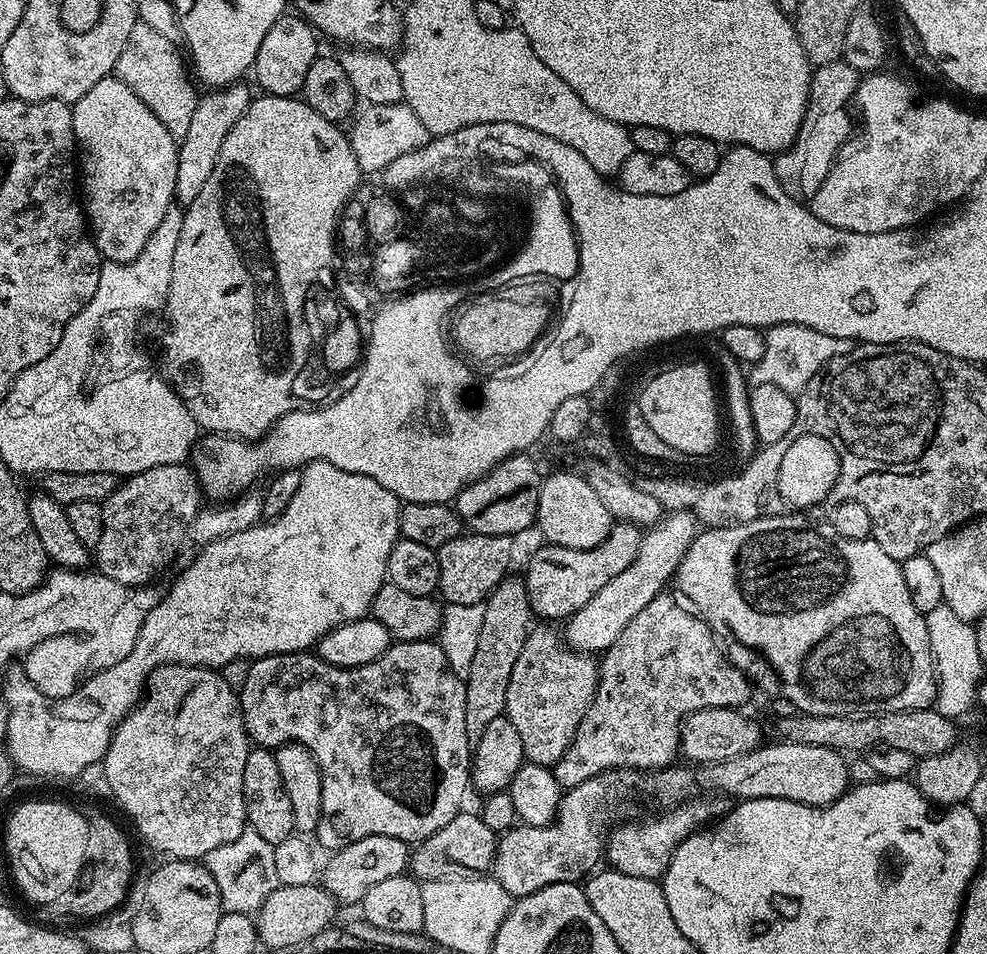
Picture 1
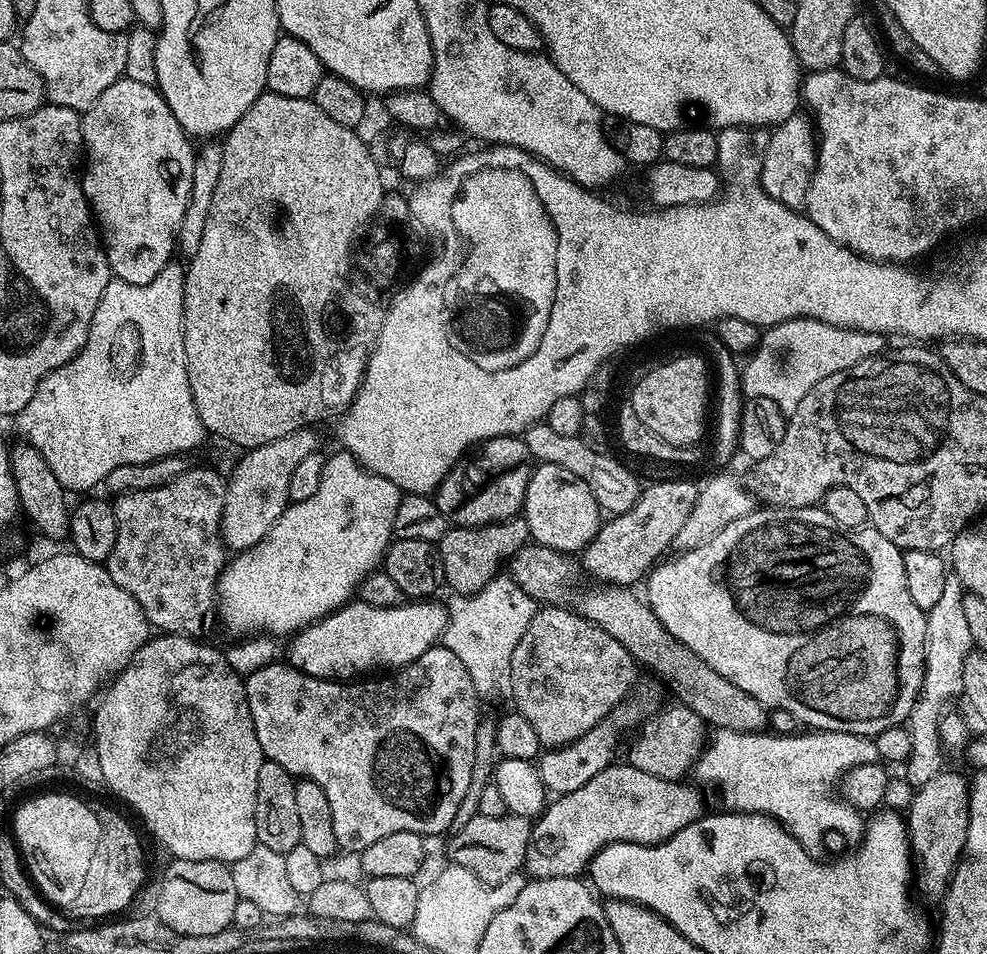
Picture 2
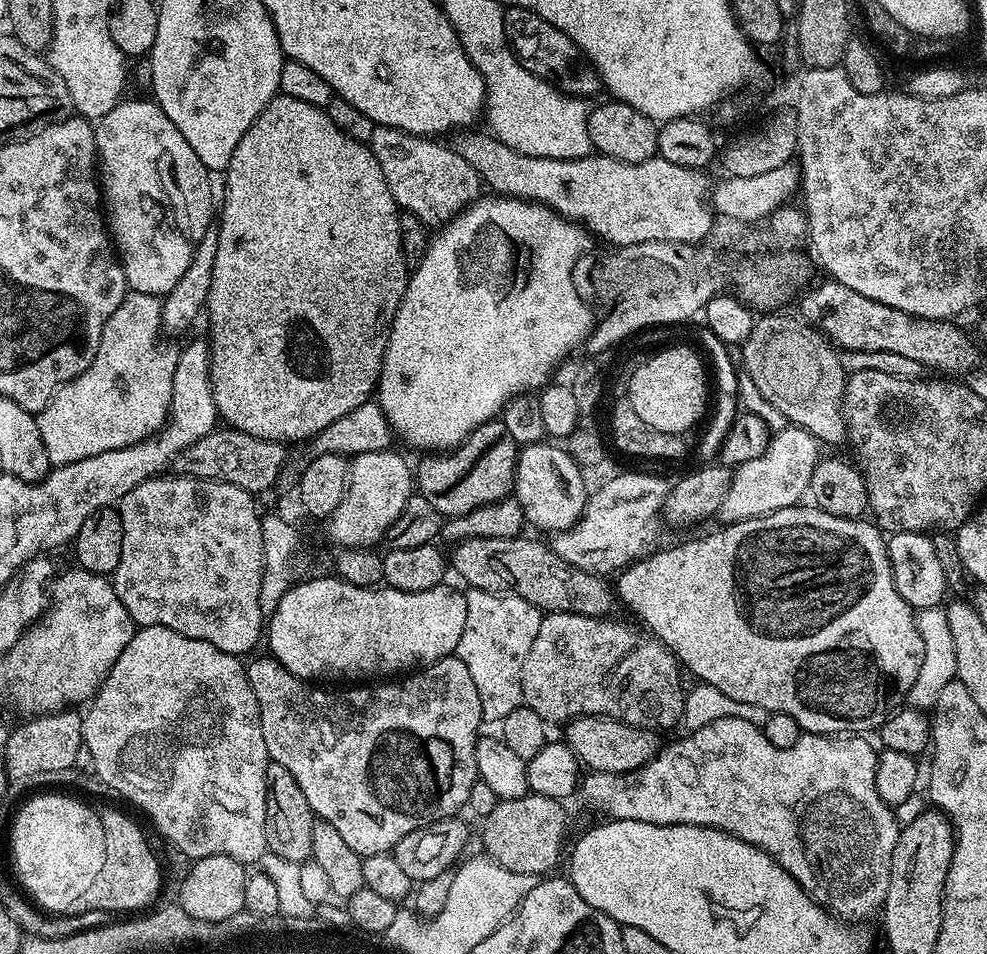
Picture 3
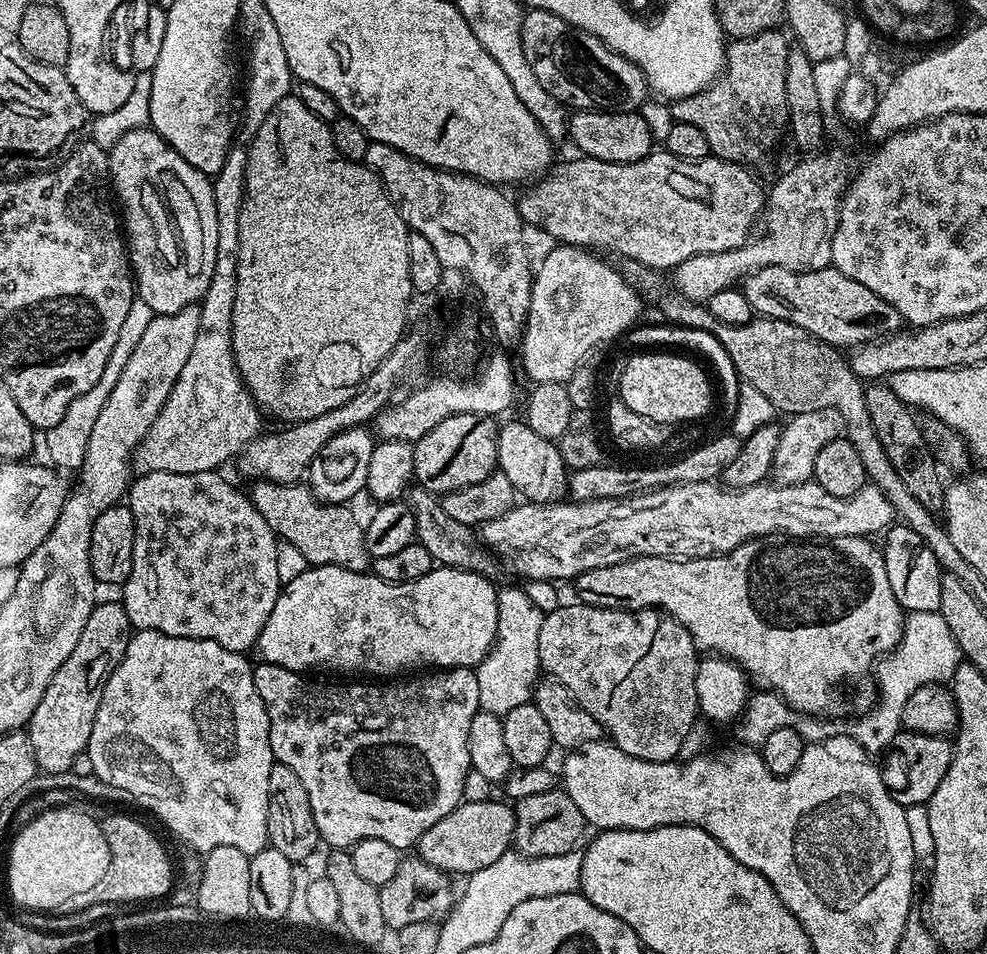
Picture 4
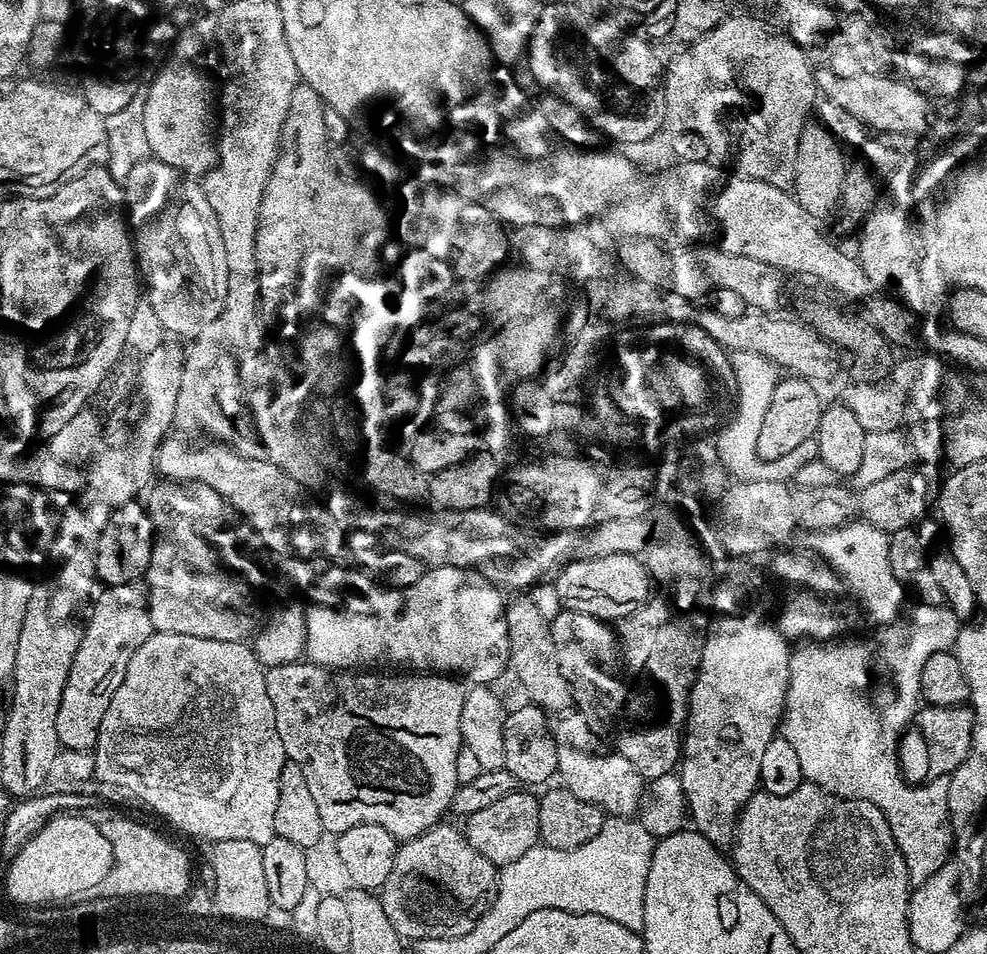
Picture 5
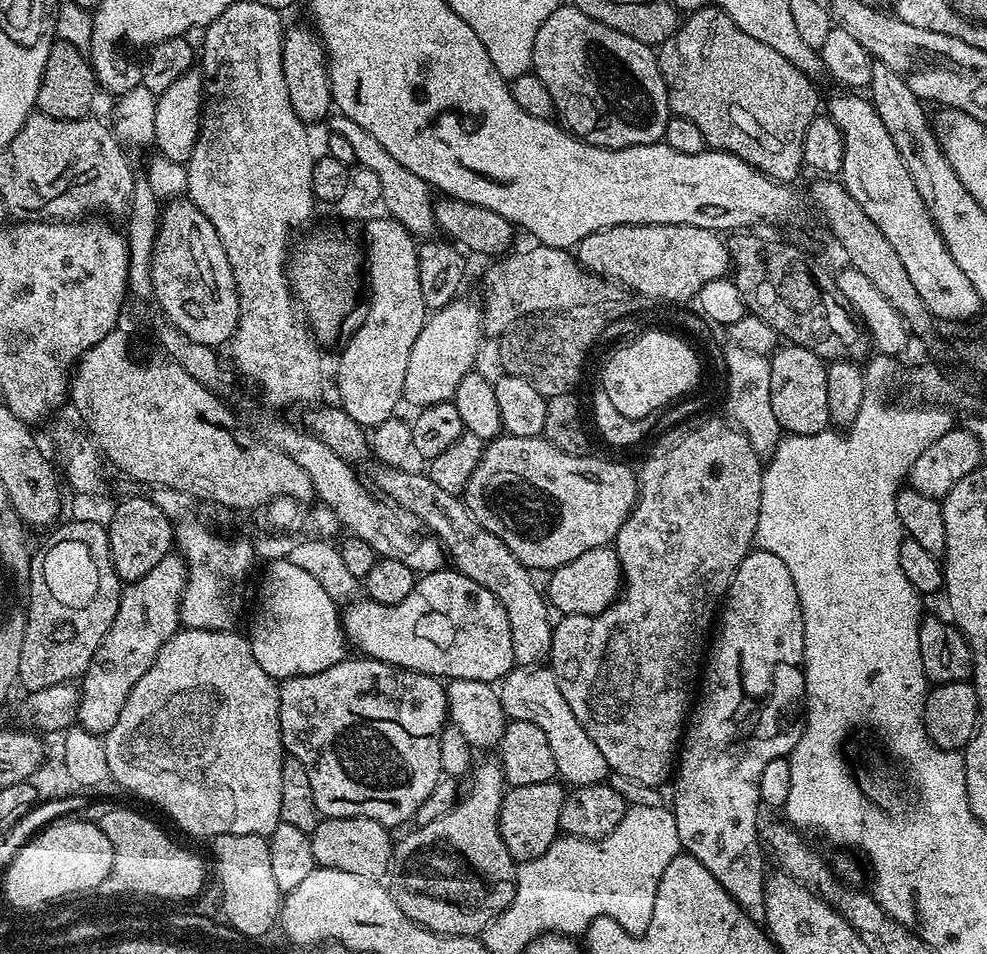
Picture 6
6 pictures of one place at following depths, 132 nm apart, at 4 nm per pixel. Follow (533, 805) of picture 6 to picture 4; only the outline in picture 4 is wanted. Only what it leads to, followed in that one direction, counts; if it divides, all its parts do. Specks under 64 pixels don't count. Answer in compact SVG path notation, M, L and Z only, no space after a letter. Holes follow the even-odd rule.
M493 798L486 802L461 802L454 810L450 810L450 814L446 814L446 818L438 818L438 822L434 822L434 826L430 826L430 830L426 830L426 834L422 834L414 845L415 851L420 851L417 852L419 859L449 874L455 872L471 874L490 866L493 862L498 862L498 858L502 858L502 854L506 854L513 847L512 835L516 821L513 805L499 799Z

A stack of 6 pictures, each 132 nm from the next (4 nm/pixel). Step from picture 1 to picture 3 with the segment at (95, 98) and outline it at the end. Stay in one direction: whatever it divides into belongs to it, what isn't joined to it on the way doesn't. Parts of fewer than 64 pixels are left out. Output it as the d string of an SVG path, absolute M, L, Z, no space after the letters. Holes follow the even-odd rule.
M121 99L114 110L110 110L110 114L94 124L102 208L129 289L163 298L170 290L174 290L174 286L178 286L194 250L202 242L206 230L213 227L212 184L208 181L208 168L202 166L198 154L190 150L190 145L186 138L182 138L178 126L166 118L155 99L128 99Z

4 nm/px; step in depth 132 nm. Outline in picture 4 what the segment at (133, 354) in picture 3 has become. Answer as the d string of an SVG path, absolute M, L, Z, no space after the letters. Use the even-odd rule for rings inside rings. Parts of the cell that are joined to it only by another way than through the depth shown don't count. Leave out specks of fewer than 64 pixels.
M138 298L133 299L130 314L126 314L126 322L122 322L118 342L114 342L110 362L106 362L106 370L102 370L102 378L98 378L98 382L94 386L90 386L90 390L86 390L86 394L82 394L78 398L74 398L74 402L70 402L66 414L62 414L62 422L58 422L58 426L47 429L43 433L42 444L44 440L44 452L48 455L47 463L51 467L57 470L65 470L64 468L79 470L83 466L86 458L86 442L90 442L90 430L94 430L94 422L97 420L102 406L106 406L110 390L114 390L114 386L122 374L122 366L126 366L126 358L130 358L134 346L138 346L146 326L150 326L153 315L150 306L146 306L146 302L142 302Z

